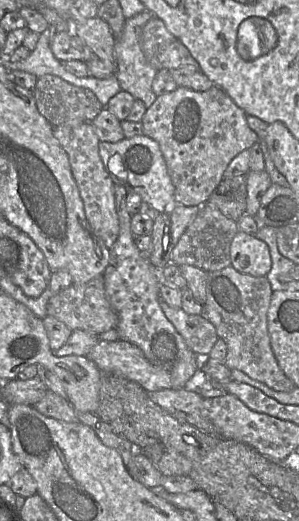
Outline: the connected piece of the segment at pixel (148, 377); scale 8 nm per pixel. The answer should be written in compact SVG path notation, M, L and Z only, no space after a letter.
M98 341L87 355L102 373L114 373L138 383L146 392L171 389L171 374L151 364L136 345L124 341Z

